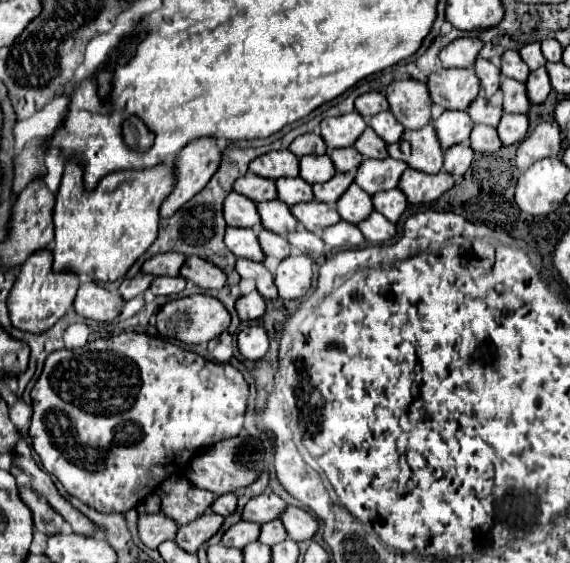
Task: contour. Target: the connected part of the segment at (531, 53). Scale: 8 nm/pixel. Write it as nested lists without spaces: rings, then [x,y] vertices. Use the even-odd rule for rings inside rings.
[[[531,42],[531,44],[523,46],[519,50],[519,54],[521,54],[523,62],[529,66],[529,70],[537,70],[537,68],[541,68],[541,66],[547,64],[547,60],[543,58],[543,54],[539,50],[539,42]]]

